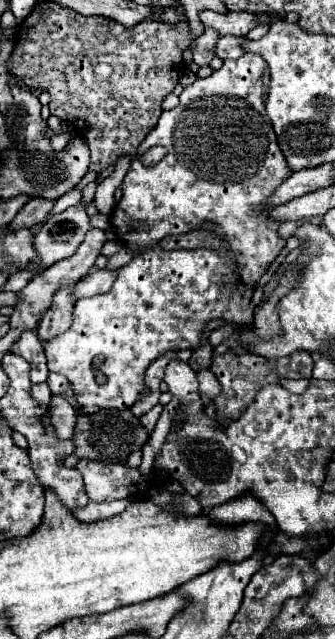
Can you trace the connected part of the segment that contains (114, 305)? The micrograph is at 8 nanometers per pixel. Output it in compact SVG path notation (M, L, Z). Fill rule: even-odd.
M246 53L244 57L240 59L226 59L222 69L218 71L212 71L210 77L206 79L196 79L192 85L184 87L182 95L180 95L180 105L176 109L170 109L170 111L162 111L160 119L158 119L158 125L146 135L146 139L142 141L142 145L138 147L138 153L136 157L132 159L132 165L130 165L130 171L126 173L124 177L124 183L122 183L122 189L124 189L124 195L120 199L120 203L114 207L114 213L110 215L110 223L114 227L116 233L122 233L122 243L132 249L136 255L134 259L120 267L118 269L118 279L114 281L112 289L106 293L106 295L96 295L96 297L90 297L90 299L80 299L76 305L74 305L74 323L72 327L54 337L52 341L48 341L44 347L46 347L46 357L48 357L48 369L54 371L54 373L62 373L68 377L70 385L72 385L72 391L74 391L74 399L78 403L78 411L82 411L84 415L92 415L92 413L98 413L100 409L130 409L138 397L142 393L148 391L148 385L144 383L144 373L146 369L150 367L152 361L156 361L158 357L162 357L164 353L168 351L182 351L182 349L192 349L196 351L200 345L202 345L202 333L206 329L206 323L208 321L214 321L214 319L224 319L228 325L238 325L240 329L244 327L250 327L252 325L252 295L254 295L254 289L256 289L256 283L260 281L260 277L268 271L268 267L274 263L274 259L282 253L282 249L286 247L286 239L278 235L278 227L280 223L274 221L270 217L270 209L266 207L266 201L268 197L274 193L274 189L278 185L282 185L282 181L286 177L290 177L290 167L286 165L286 159L278 147L278 141L276 141L276 135L274 135L274 129L272 129L272 121L270 117L266 115L266 95L268 95L268 85L270 85L270 73L268 73L268 65L266 61L260 57L260 55L254 55L254 53ZM154 145L162 145L168 149L168 155L154 167L144 167L138 159L138 155L142 155L144 151L148 151L150 147ZM194 171L208 171L208 179L204 175L198 175ZM206 221L212 221L216 223L216 237L224 239L224 245L226 245L226 251L164 251L160 249L160 239L166 237L166 235L180 235L190 233L190 231L196 231L200 229L202 223ZM98 355L104 355L104 361L100 365L96 365L96 371L100 371L104 377L106 377L106 383L104 385L92 385L92 359L98 357Z

